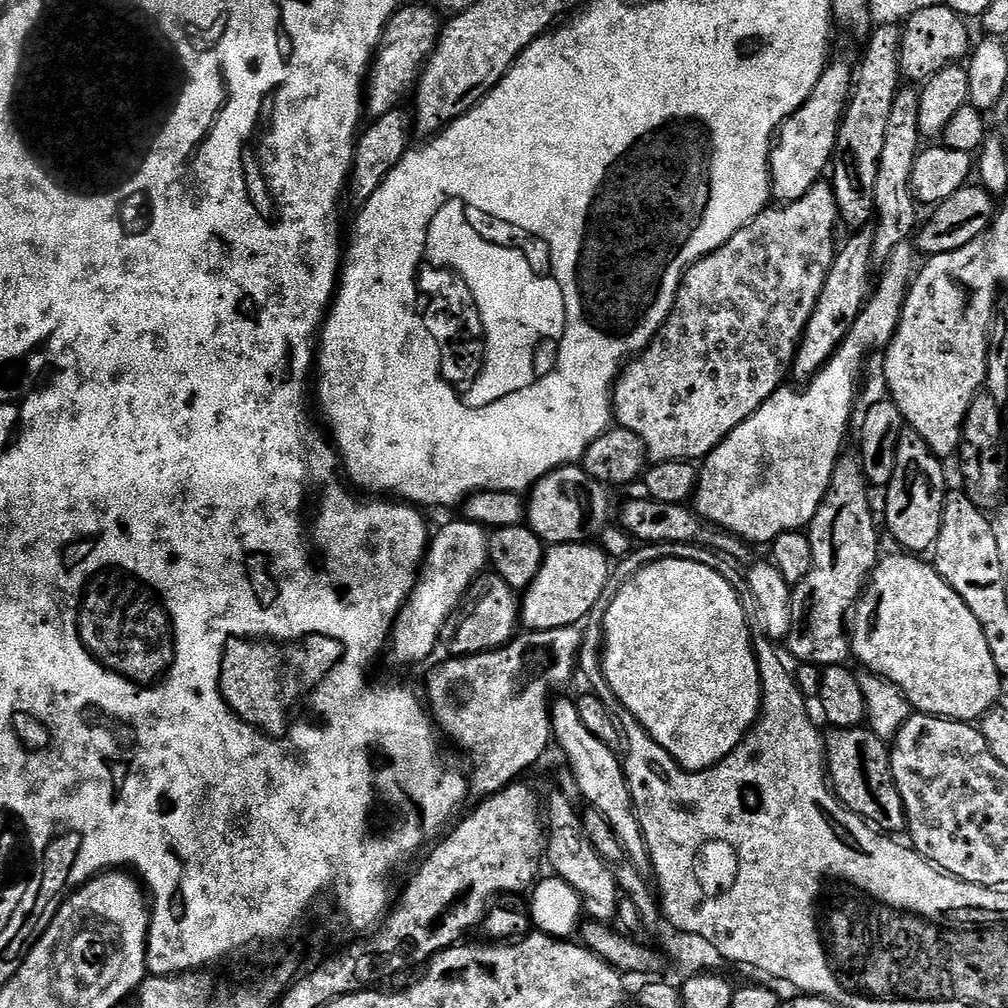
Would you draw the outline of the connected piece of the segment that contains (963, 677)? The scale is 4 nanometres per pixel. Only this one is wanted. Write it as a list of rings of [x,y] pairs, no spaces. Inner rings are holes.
[[[884,554],[876,561],[876,568],[870,577],[870,588],[876,591],[876,609],[872,612],[872,625],[868,628],[868,640],[853,639],[851,641],[851,655],[854,660],[861,664],[859,666],[861,669],[881,676],[883,680],[888,680],[894,686],[898,686],[908,697],[908,701],[911,702],[917,713],[926,716],[942,716],[946,720],[979,721],[991,708],[997,707],[999,700],[996,699],[1000,696],[1000,683],[1002,683],[1001,674],[994,666],[994,658],[990,654],[990,646],[986,643],[986,634],[982,634],[982,626],[978,622],[978,618],[974,618],[970,606],[966,606],[966,602],[962,602],[962,598],[958,598],[956,591],[939,576],[931,563],[923,564],[920,561],[923,559],[916,554],[900,555],[904,556],[887,556]]]

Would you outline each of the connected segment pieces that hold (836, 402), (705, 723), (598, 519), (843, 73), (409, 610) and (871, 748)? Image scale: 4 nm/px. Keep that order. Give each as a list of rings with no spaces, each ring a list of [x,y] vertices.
[[[905,242],[888,257],[880,285],[871,289],[848,337],[814,379],[799,390],[781,386],[754,415],[704,457],[694,493],[694,511],[701,520],[745,542],[764,546],[771,545],[778,534],[804,530],[812,523],[832,481],[836,461],[842,455],[840,447],[852,420],[860,363],[875,348],[887,348],[896,333],[908,285],[914,276],[912,252],[913,245]]]
[[[669,556],[667,560],[656,560],[652,564],[646,565],[642,570],[638,570],[638,574],[634,574],[626,581],[625,584],[619,585],[615,589],[616,597],[612,601],[607,601],[608,609],[604,612],[604,680],[608,683],[608,688],[617,696],[619,707],[625,708],[630,714],[634,714],[634,718],[643,728],[647,730],[654,738],[654,742],[658,742],[658,746],[662,746],[662,750],[666,750],[666,754],[670,754],[676,763],[686,772],[705,772],[708,768],[713,768],[716,764],[721,764],[727,756],[737,746],[744,741],[744,735],[752,729],[753,724],[756,723],[760,714],[760,701],[762,699],[760,694],[760,671],[758,670],[758,652],[757,649],[752,649],[752,632],[748,629],[748,620],[750,620],[749,613],[744,611],[740,595],[732,589],[730,582],[726,582],[726,578],[722,578],[722,574],[718,574],[714,570],[710,570],[710,566],[698,566],[698,562],[690,562],[689,560],[681,560],[678,556]]]
[[[566,464],[543,476],[526,496],[527,527],[545,545],[583,544],[599,537],[613,523],[612,496],[607,484],[600,484],[582,466]]]
[[[835,60],[825,67],[810,98],[806,98],[803,106],[778,129],[778,139],[772,145],[768,162],[770,192],[777,201],[787,202],[802,198],[806,190],[821,183],[823,176],[820,175],[829,171],[832,157],[836,155],[836,135],[840,129],[840,119],[848,106],[848,97],[852,95],[854,68],[851,63],[848,65]]]
[[[463,518],[452,520],[444,524],[440,529],[435,529],[428,545],[428,555],[425,556],[420,575],[416,581],[416,588],[412,591],[403,610],[396,615],[396,623],[393,624],[390,633],[390,650],[392,656],[400,664],[420,664],[441,643],[440,631],[444,624],[452,616],[453,612],[460,607],[462,601],[467,597],[469,588],[476,583],[477,576],[483,576],[489,567],[488,541],[489,533],[482,525],[475,524]]]
[[[867,726],[832,728],[829,733],[824,736],[826,775],[840,803],[881,833],[903,833],[907,829],[908,819],[904,813],[904,803],[898,794],[898,786],[892,777],[889,745],[878,739]]]

